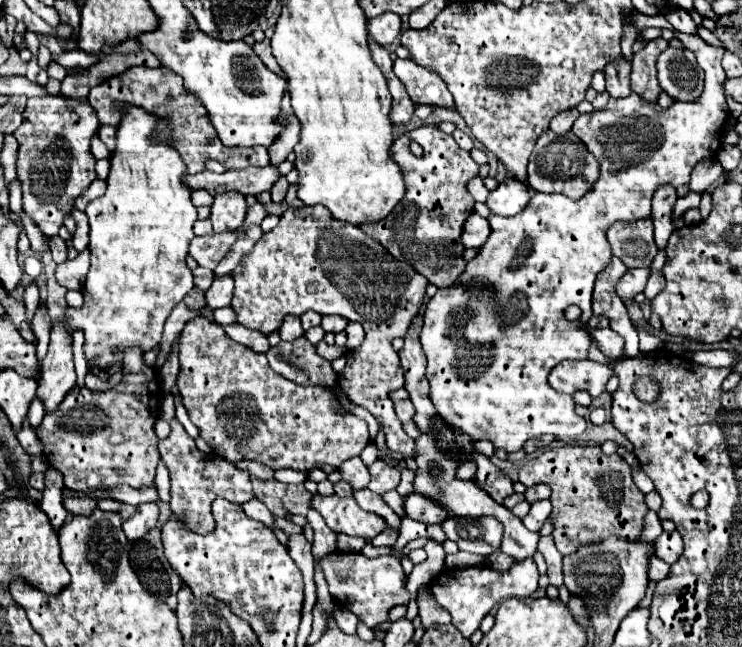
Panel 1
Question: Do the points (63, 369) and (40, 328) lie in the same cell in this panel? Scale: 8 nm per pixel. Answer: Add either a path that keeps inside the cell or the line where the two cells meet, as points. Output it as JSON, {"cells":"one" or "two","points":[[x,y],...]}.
{"cells":"two","points":[[40,360],[43,360],[44,356],[47,354],[48,346],[50,343],[50,331]]}

